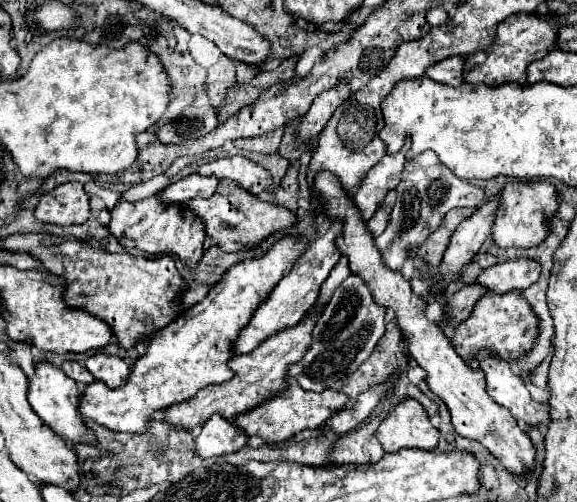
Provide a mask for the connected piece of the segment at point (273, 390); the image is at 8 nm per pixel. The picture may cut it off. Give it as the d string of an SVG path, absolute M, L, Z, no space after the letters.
M315 306L313 312L299 322L299 326L291 326L291 330L279 330L279 334L273 334L271 338L267 338L267 342L261 342L251 354L233 356L229 366L235 372L235 376L231 378L231 382L207 386L207 390L199 390L199 394L189 402L169 406L167 410L163 410L163 422L183 430L193 430L197 426L203 426L213 414L221 414L223 418L233 420L235 416L253 410L255 406L261 406L269 398L283 394L287 390L287 370L291 364L299 362L299 358L303 358L303 354L307 352L307 346L311 346L313 326L319 320L321 312L323 306Z

